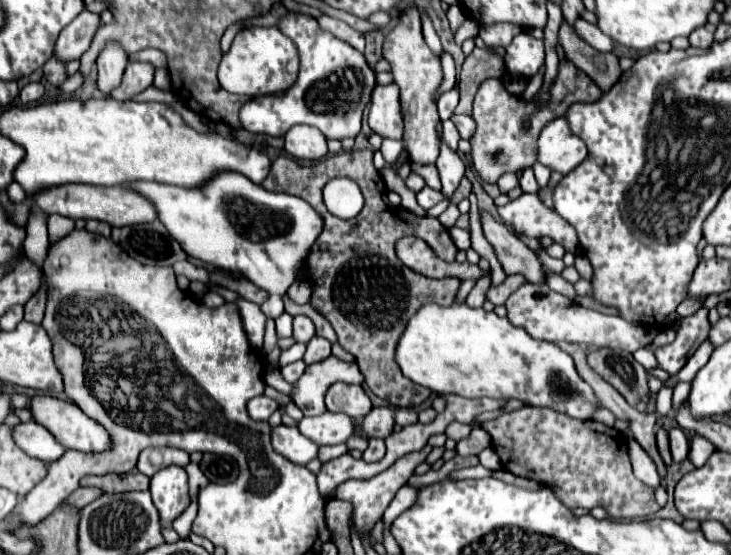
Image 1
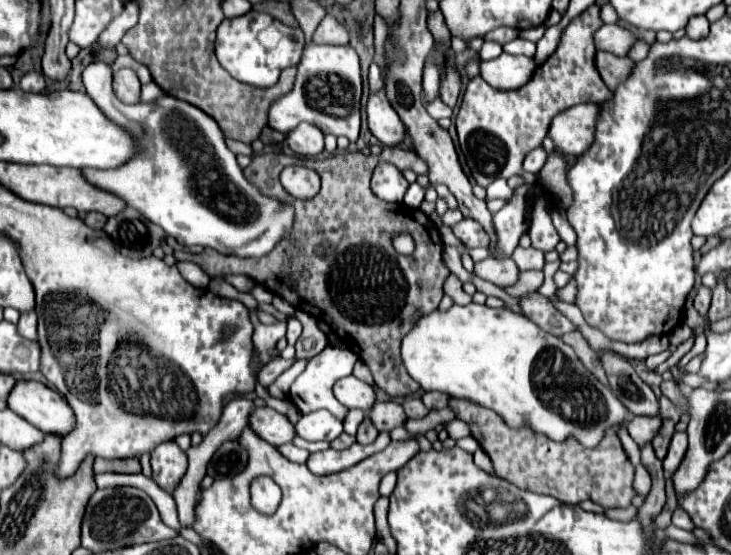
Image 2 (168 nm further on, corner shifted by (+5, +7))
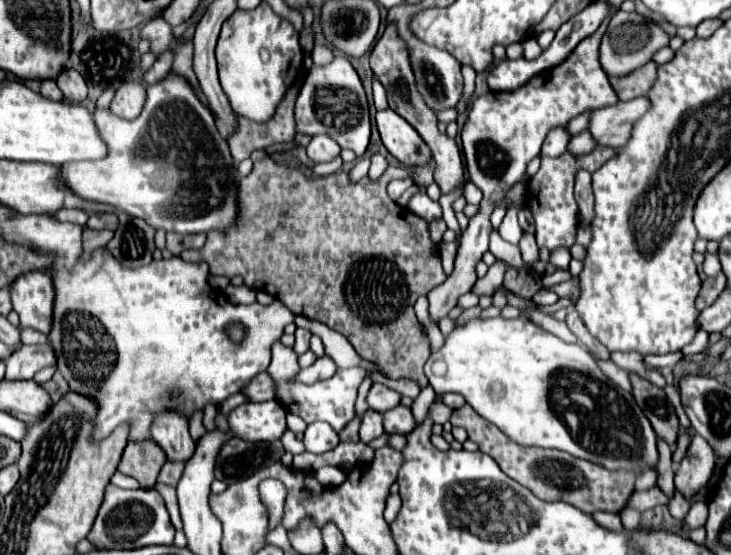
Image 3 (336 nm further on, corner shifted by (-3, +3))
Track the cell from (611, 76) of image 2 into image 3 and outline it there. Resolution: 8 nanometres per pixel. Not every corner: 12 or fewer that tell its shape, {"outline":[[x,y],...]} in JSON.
{"outline":[[650,61],[624,79],[610,79],[620,101],[650,91],[658,63]]}

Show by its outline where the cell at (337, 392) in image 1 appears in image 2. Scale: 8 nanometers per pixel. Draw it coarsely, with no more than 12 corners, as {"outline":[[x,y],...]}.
{"outline":[[354,375],[334,385],[334,397],[348,409],[368,411],[374,389]]}

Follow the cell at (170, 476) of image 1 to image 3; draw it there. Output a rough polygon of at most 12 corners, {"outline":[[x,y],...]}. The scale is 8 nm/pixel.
{"outline":[[160,411],[150,427],[152,439],[168,459],[186,461],[196,443],[188,419]]}

